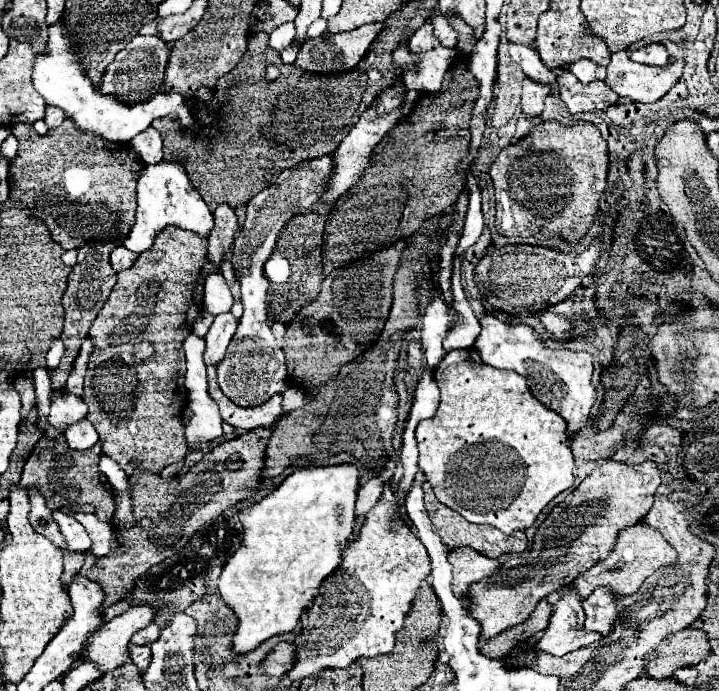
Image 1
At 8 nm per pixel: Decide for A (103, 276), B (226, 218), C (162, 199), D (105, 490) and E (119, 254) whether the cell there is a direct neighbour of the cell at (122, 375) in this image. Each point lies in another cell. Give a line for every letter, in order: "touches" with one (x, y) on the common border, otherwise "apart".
A: touches (103, 304)
B: touches (207, 254)
C: touches (173, 226)
D: touches (102, 448)
E: touches (130, 266)

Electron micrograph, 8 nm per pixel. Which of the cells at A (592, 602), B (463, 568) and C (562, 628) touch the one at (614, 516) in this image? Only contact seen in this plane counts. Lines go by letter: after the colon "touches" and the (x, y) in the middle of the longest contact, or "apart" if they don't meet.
A: apart
B: touches (482, 579)
C: touches (557, 589)

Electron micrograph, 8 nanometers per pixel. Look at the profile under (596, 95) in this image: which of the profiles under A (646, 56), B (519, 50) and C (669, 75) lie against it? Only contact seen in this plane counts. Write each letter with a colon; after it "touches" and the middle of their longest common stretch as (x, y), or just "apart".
A: apart
B: touches (558, 84)
C: touches (611, 89)

